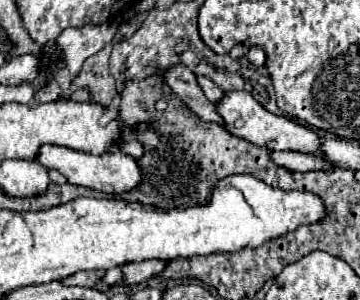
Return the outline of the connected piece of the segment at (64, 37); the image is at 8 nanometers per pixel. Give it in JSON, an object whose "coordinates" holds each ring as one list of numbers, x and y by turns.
{"coordinates":[[115,21,103,23,97,27,79,27,79,29,65,29,57,37,57,47,67,63,71,77,79,73,86,58,100,51,106,44,111,43,119,25]]}

